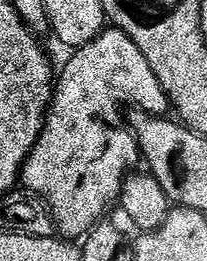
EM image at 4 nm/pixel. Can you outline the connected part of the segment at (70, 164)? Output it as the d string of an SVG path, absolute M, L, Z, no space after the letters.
M106 29L100 35L96 35L87 45L76 48L72 52L73 55L65 63L65 68L60 68L59 74L55 79L53 88L53 102L49 104L49 114L45 117L45 124L41 130L39 141L35 145L35 149L31 149L31 153L25 158L25 168L21 170L20 182L25 183L26 192L32 193L34 196L40 197L48 202L49 209L53 213L53 220L57 222L57 230L66 240L77 241L89 234L98 223L106 218L105 215L109 211L109 206L116 204L121 198L121 185L125 181L126 175L134 170L136 163L142 162L141 150L137 147L137 138L127 122L126 112L121 112L121 103L137 103L140 110L148 111L151 115L165 115L170 110L169 99L163 93L163 85L159 85L159 77L155 77L155 73L151 69L151 65L147 61L147 57L143 57L143 53L139 53L139 45L135 45L135 41L131 41L131 37L127 37L127 33L116 29Z

